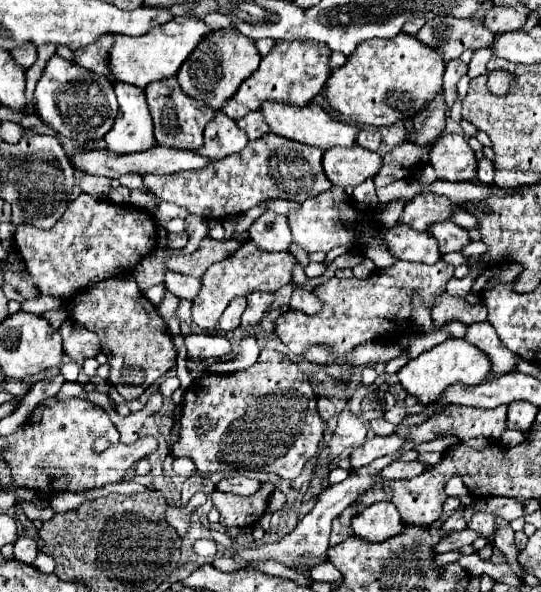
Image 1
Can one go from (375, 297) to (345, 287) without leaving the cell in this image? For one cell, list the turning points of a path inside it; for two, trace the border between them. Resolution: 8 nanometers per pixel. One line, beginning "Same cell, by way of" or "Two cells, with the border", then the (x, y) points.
Same cell, by way of (360, 295)

